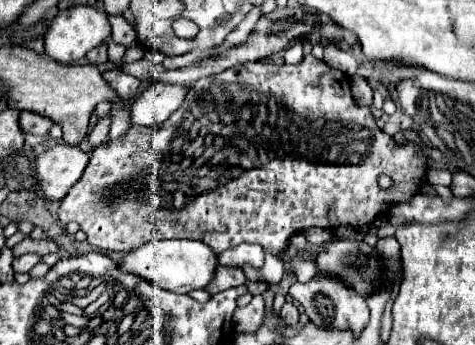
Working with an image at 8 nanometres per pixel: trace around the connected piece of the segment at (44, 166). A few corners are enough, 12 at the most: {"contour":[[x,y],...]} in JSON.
{"contour":[[57,145],[35,159],[43,195],[59,203],[89,155]]}

